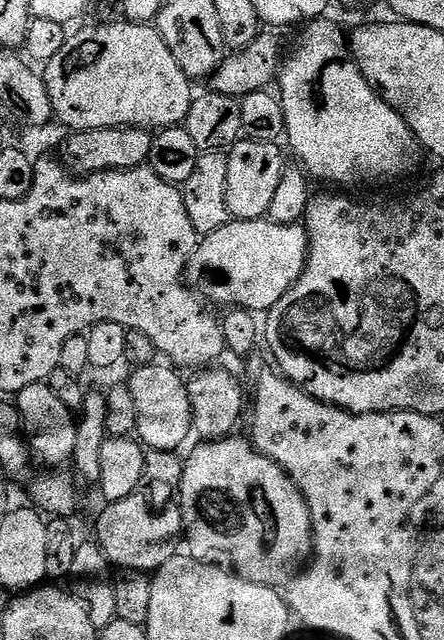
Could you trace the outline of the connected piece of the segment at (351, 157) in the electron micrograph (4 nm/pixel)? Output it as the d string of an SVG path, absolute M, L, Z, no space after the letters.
M322 16L302 26L302 35L294 51L285 55L279 69L276 90L282 99L285 141L290 141L290 150L298 157L297 165L311 179L331 182L334 188L350 188L346 186L362 186L365 182L386 182L389 178L402 178L418 166L420 147L412 128L408 128L402 117L372 88L372 84L364 80L364 72L360 72L354 63L347 35L342 35L341 28L328 19Z

